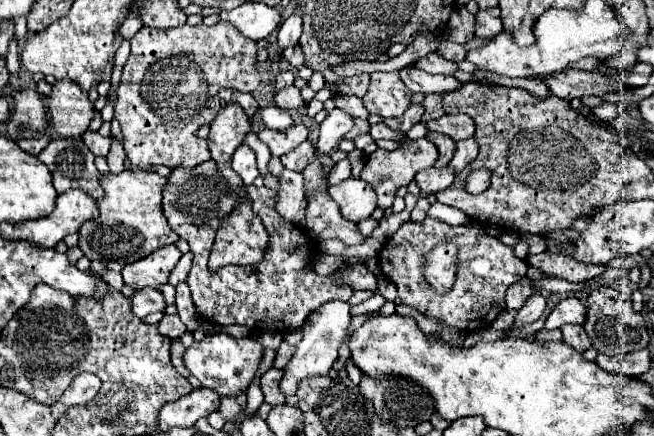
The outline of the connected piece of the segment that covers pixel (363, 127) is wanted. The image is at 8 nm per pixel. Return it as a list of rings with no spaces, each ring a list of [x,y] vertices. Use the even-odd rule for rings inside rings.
[[[354,118],[354,126],[352,126],[352,130],[346,134],[346,138],[348,138],[348,140],[354,140],[358,134],[366,134],[368,130],[370,130],[370,124],[368,124],[368,120]]]

